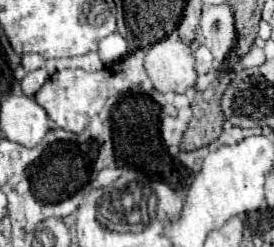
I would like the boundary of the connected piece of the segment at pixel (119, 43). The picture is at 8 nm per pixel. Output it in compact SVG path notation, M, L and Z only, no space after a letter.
M112 33L112 35L104 37L100 41L100 47L94 51L100 53L100 59L104 61L104 66L108 66L128 53L128 45L126 45L124 37L120 37L118 33Z

